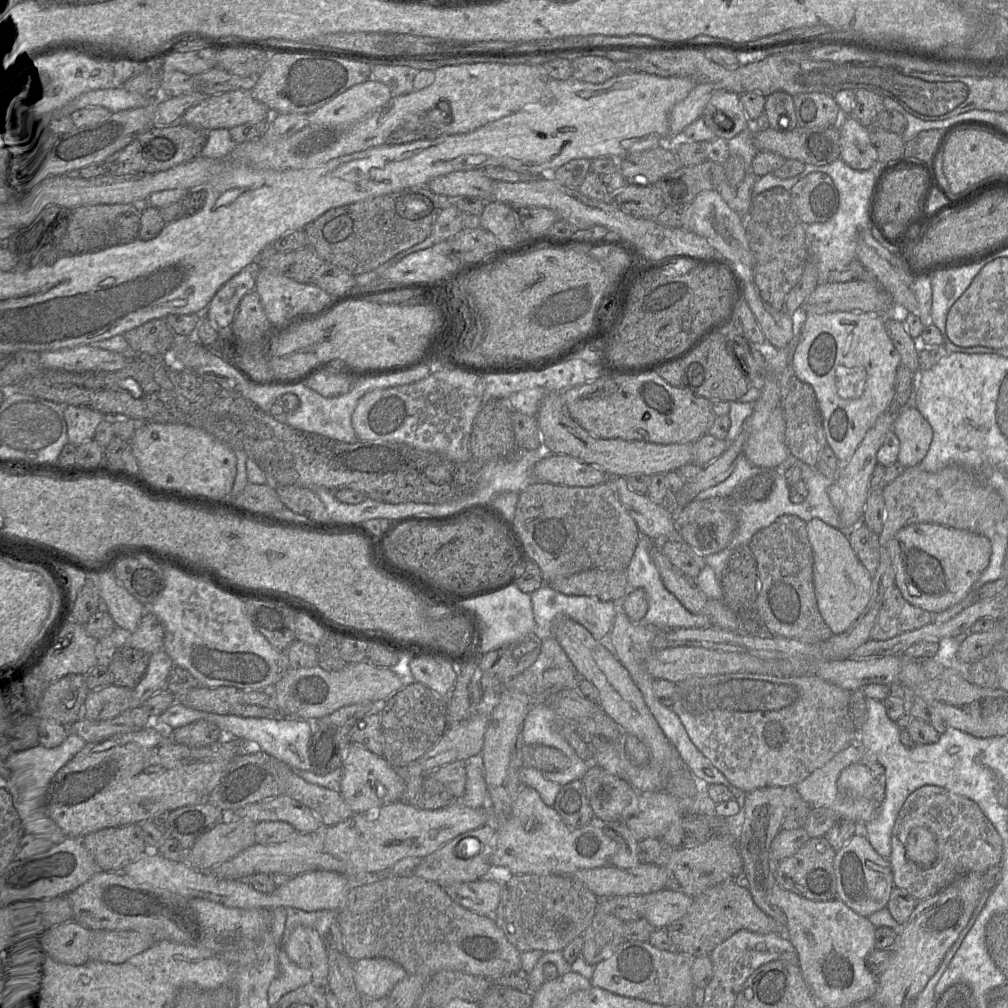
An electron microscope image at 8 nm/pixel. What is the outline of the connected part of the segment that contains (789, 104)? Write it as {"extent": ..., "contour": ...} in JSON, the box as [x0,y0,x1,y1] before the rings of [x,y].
{"extent":[764,91,798,132],"contour":[[[778,91],[766,96],[764,114],[774,130],[785,132],[798,126],[793,96],[789,93]]]}

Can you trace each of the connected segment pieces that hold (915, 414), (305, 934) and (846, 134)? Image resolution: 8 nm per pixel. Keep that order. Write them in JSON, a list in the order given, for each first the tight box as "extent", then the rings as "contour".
[{"extent":[892,407,933,469],"contour":[[[906,407],[898,412],[892,431],[900,442],[897,463],[905,469],[918,466],[933,439],[930,423],[916,407]]]},{"extent":[283,927,328,990],"contour":[[[296,927],[283,942],[283,950],[295,964],[312,972],[312,983],[328,990],[328,954],[323,937],[311,927]]]},{"extent":[838,115,877,170],"contour":[[[846,115],[842,116],[838,126],[841,137],[840,159],[854,170],[875,169],[877,162],[870,143],[869,129]]]}]

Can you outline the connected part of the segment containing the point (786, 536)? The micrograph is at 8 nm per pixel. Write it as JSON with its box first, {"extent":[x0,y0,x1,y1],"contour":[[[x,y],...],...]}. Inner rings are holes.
{"extent":[749,515,833,644],"contour":[[[782,515],[771,525],[753,535],[749,549],[754,555],[759,575],[757,607],[770,636],[821,644],[833,635],[819,612],[813,581],[813,551],[808,538],[807,522],[794,515]]]}

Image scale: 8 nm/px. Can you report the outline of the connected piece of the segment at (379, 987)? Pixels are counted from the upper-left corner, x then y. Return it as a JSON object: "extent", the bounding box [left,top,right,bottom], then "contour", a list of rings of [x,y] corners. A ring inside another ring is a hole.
{"extent":[353,958,408,999],"contour":[[[364,958],[353,963],[354,979],[364,999],[388,997],[392,989],[408,973],[399,964],[387,958]]]}

